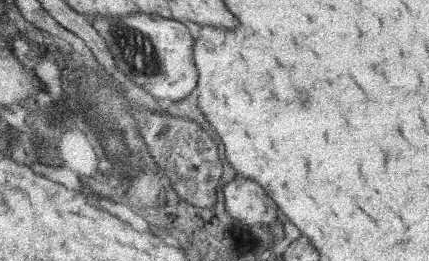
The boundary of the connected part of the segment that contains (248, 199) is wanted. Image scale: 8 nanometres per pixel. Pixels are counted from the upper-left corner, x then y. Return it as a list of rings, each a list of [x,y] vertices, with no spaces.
[[[237,175],[224,188],[226,211],[242,228],[258,228],[272,225],[278,217],[277,203],[265,189],[252,181]]]

